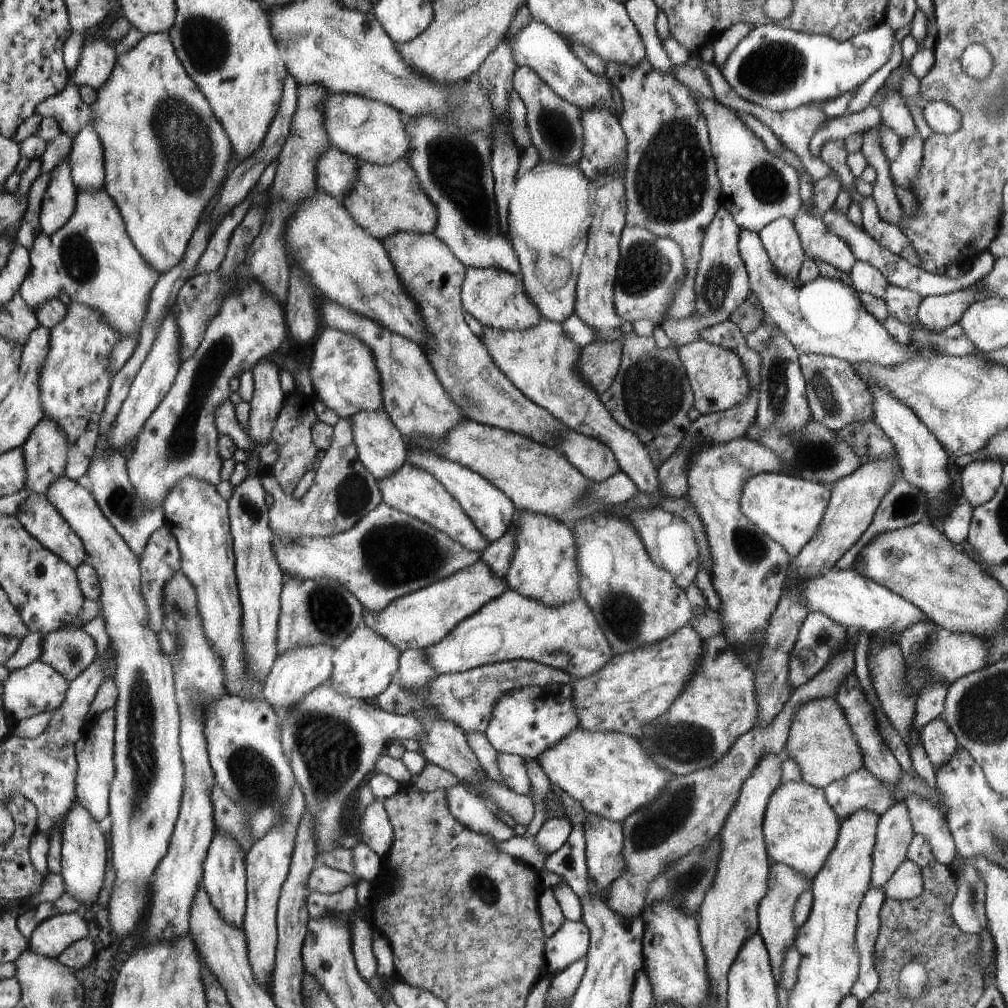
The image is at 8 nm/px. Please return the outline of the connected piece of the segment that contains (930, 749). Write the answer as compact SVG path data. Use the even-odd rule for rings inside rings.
M942 716L927 722L920 731L922 746L935 770L957 751L959 744L955 734L944 722Z

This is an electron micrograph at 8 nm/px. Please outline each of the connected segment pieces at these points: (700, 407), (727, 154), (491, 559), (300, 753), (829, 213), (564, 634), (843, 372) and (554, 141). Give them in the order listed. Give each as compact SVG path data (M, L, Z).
M660 326L654 327L652 337L660 348L676 347L693 388L693 406L701 415L730 410L747 397L750 390L749 380L746 378L740 357L736 356L734 351L702 340L686 346L676 346Z
M696 95L703 112L711 153L721 184L721 200L741 229L759 231L780 217L793 220L803 206L799 195L800 179L797 170L776 155L770 154L764 143L736 116L733 109L722 103Z
M510 527L502 538L490 543L482 552L481 560L493 573L504 579L508 572L513 552L515 551L515 534Z
M327 683L312 689L301 701L289 710L281 730L281 743L287 756L289 767L294 773L297 784L305 798L305 812L313 820L312 836L315 842L317 856L332 852L340 848L339 840L344 834L342 828L342 814L348 798L352 796L368 776L368 772L375 769L377 760L386 753L387 746L392 741L410 739L419 741L425 737L425 724L416 715L393 715L374 706L372 702L355 699L340 694L337 689Z
M835 206L832 209L827 210L821 218L824 224L828 227L830 232L833 232L836 236L844 239L844 242L850 247L852 254L856 257L857 261L862 261L871 264L874 268L877 268L882 276L889 282L890 285L896 285L897 287L904 287L915 290L923 297L928 295L943 295L952 291L961 291L966 287L975 285L978 281L981 281L987 274L992 272L995 265L995 258L990 251L984 251L972 260L971 269L960 278L951 279L946 275L932 274L925 271L923 268L910 264L907 260L904 260L901 256L883 249L876 240L874 240L862 226L856 226L845 214L835 210Z
M510 589L461 620L440 642L423 649L423 657L438 675L524 659L565 672L574 680L590 676L613 655L592 609L582 597L572 603L547 607Z
M808 353L799 355L799 365L805 380L812 420L835 433L853 423L873 420L872 395L850 363L826 354Z
M526 65L515 70L513 88L524 101L528 132L532 145L538 150L540 160L566 166L578 164L583 147L583 126L580 122L579 106L560 98L550 86L543 86L536 71Z

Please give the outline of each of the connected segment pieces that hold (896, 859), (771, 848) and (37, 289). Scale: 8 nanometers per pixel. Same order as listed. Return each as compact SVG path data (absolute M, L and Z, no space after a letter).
M898 802L891 806L882 816L879 816L876 842L872 851L873 867L871 872L871 887L882 889L884 884L898 870L900 864L907 859L907 850L911 840L915 837L908 810L909 802Z
M804 781L781 784L768 799L763 820L763 837L770 862L784 863L814 878L836 844L841 821L819 788Z
M42 230L27 251L31 265L18 291L35 314L36 307L47 300L58 299L63 291L58 270L59 254L53 248L50 235Z

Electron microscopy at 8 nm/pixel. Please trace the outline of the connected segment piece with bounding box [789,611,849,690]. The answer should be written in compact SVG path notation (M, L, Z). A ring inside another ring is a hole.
M810 612L806 615L789 660L789 681L793 690L812 680L836 655L843 652L848 633L849 628L829 619L823 612Z

